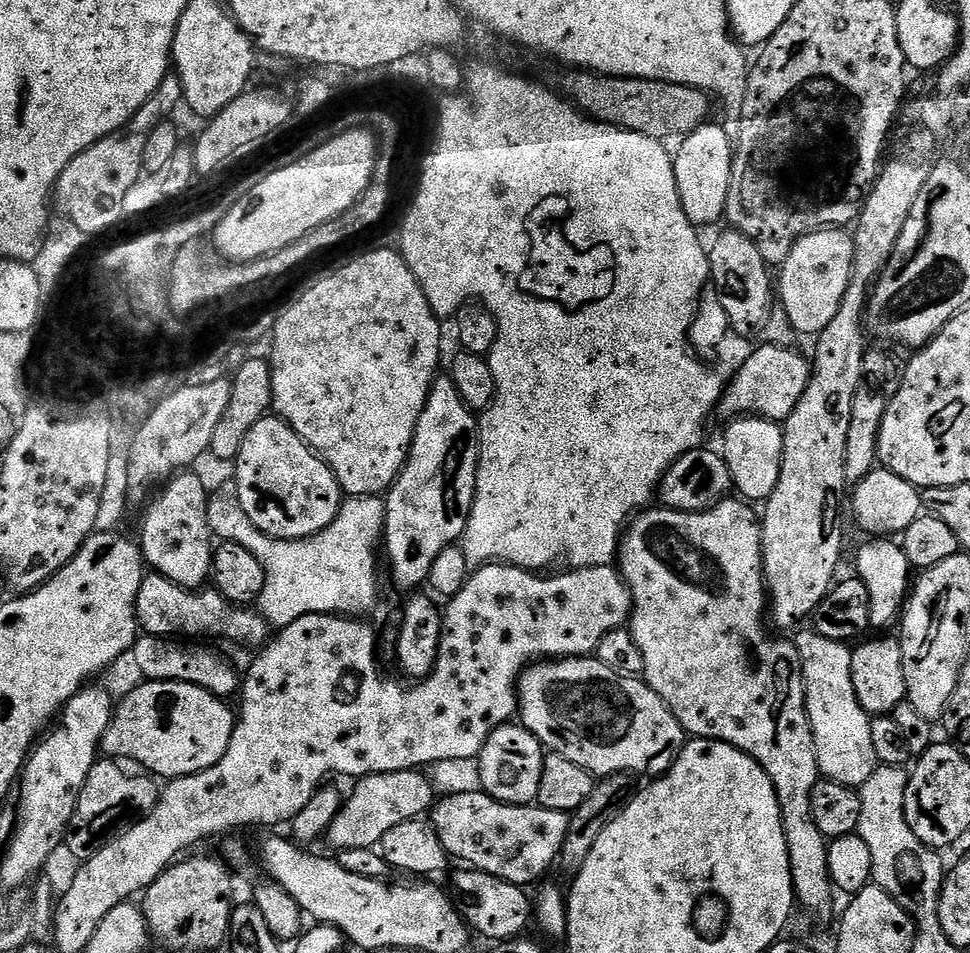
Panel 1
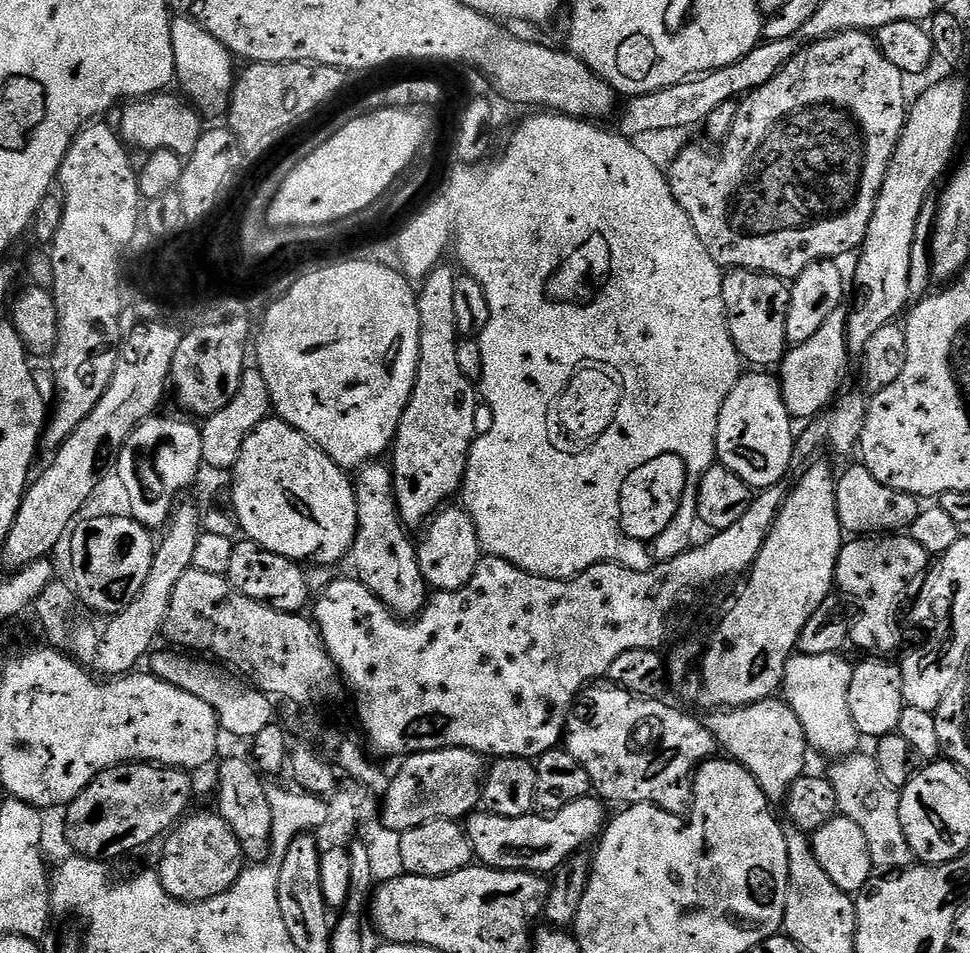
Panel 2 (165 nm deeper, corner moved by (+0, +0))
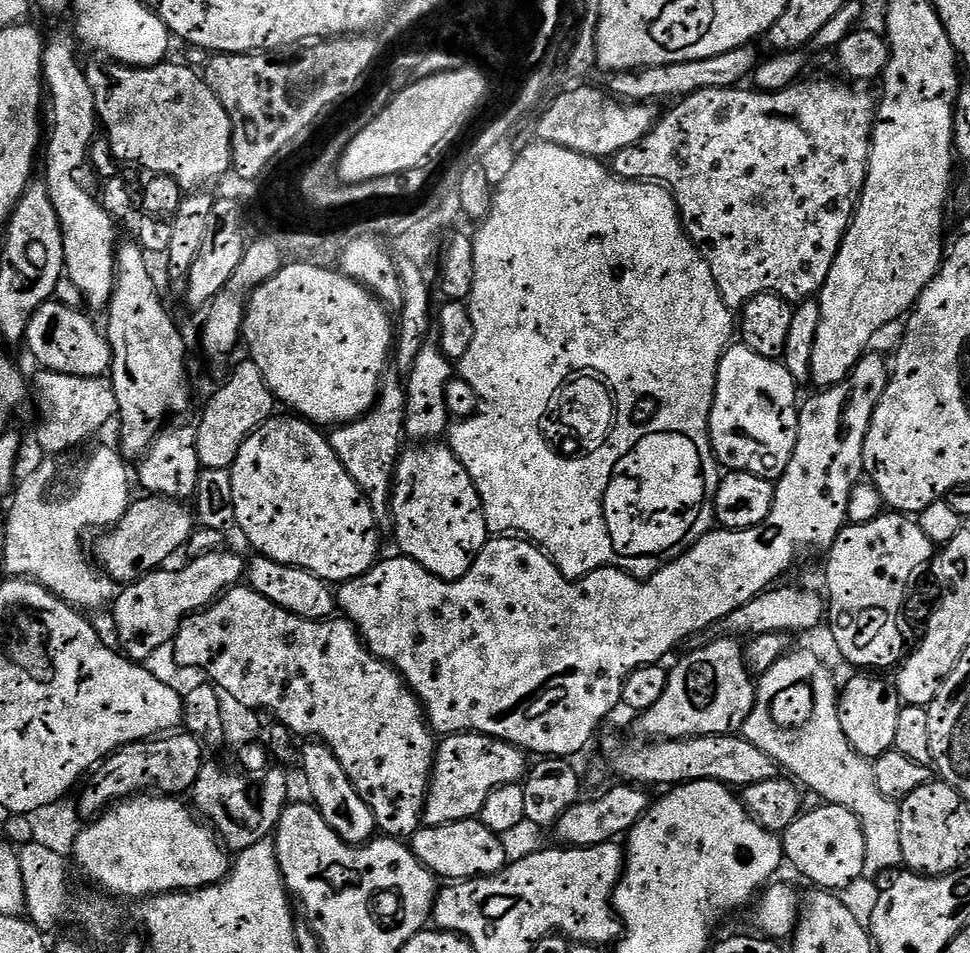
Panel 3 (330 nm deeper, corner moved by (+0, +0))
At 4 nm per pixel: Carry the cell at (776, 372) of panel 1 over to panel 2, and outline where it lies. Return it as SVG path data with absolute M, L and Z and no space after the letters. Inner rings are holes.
M844 310L830 314L814 338L806 338L806 342L785 351L784 359L778 365L778 379L784 390L786 410L793 421L811 422L837 399L836 391L843 386L844 375L848 372L848 360L848 312Z

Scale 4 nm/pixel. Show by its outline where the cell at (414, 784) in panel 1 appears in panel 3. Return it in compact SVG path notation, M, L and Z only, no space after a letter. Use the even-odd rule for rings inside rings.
M457 732L439 741L432 781L428 784L428 800L424 804L424 824L442 826L459 820L479 817L486 798L507 784L521 783L530 771L530 760L524 749L504 740L477 732Z

